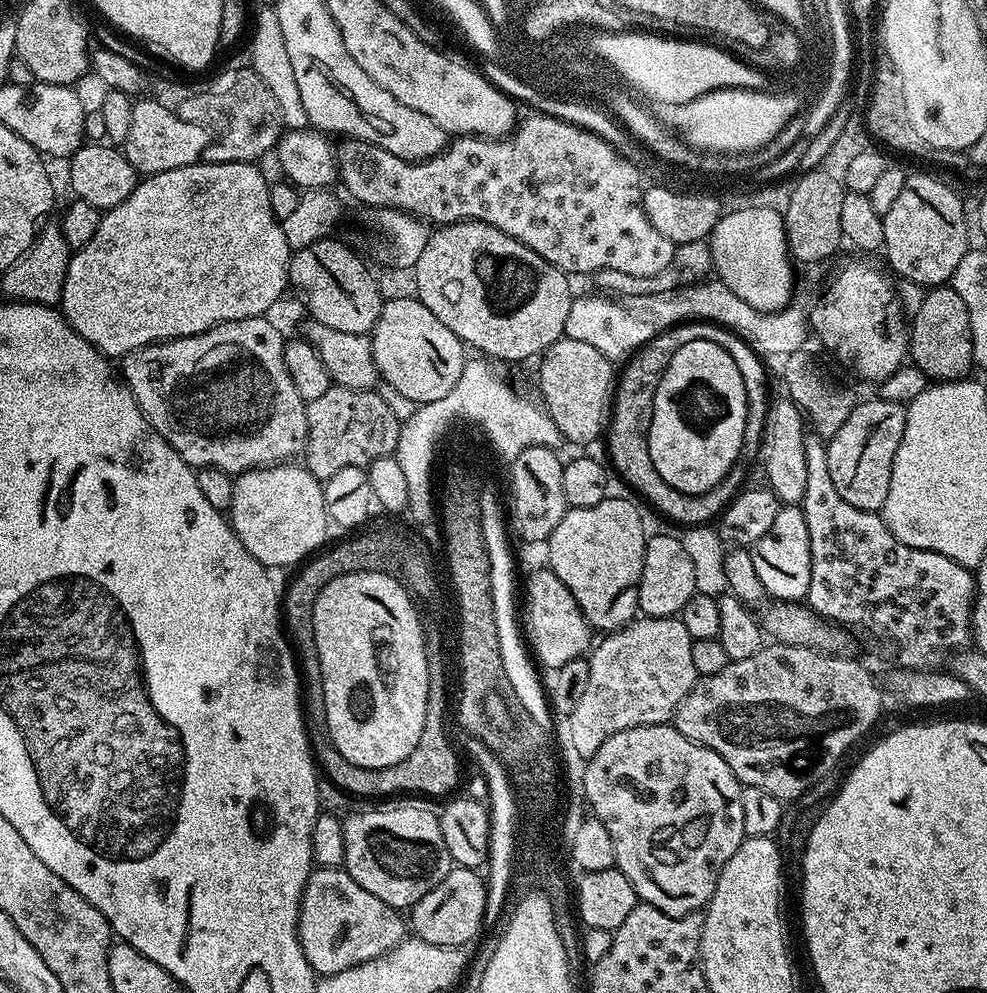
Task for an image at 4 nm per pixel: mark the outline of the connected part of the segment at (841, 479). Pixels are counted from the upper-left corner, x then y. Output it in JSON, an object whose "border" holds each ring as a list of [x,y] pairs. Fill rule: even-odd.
{"border":[[[873,398],[857,403],[850,418],[846,419],[838,433],[827,441],[828,469],[834,481],[834,490],[858,506],[858,510],[880,512],[890,490],[890,474],[894,466],[894,454],[898,454],[902,434],[906,430],[907,407],[898,402]]]}

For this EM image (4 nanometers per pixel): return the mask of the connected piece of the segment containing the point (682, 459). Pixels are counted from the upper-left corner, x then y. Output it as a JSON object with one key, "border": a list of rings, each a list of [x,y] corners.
{"border":[[[686,342],[686,346],[670,358],[654,394],[654,418],[648,427],[648,449],[654,470],[658,470],[674,490],[687,496],[700,496],[722,482],[724,475],[741,459],[744,450],[747,405],[746,386],[742,386],[742,374],[738,374],[734,358],[714,342]]]}

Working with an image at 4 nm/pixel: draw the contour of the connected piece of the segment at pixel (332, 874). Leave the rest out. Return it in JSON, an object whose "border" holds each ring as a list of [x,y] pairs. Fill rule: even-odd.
{"border":[[[317,867],[310,874],[300,899],[298,938],[306,962],[310,962],[317,977],[333,976],[350,966],[370,962],[403,943],[406,939],[406,920],[397,909],[382,898],[374,898],[370,890],[362,890],[343,867]]]}

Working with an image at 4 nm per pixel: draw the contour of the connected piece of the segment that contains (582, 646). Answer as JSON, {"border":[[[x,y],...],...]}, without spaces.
{"border":[[[547,566],[523,577],[522,631],[535,663],[544,670],[581,659],[589,651],[594,637],[594,629],[586,622],[578,602],[574,602],[574,594],[566,590],[566,582]]]}

